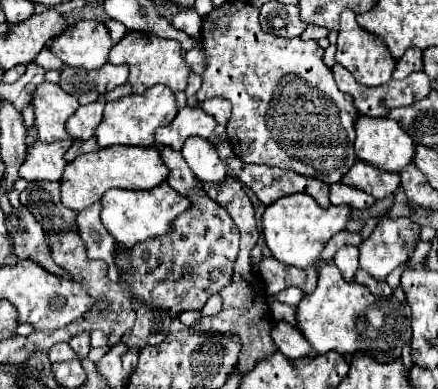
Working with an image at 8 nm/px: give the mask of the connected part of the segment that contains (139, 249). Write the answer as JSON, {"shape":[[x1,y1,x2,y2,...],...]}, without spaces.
{"shape":[[163,146,161,160,171,170,167,178,169,186,183,196,189,196,193,200,193,208,175,220,171,234,135,244,127,250,127,254,117,254,115,264,133,296,169,310,175,318,187,310,201,310,211,294,217,294,229,284,239,250,239,230,219,204,203,196,197,178,179,150]]}

